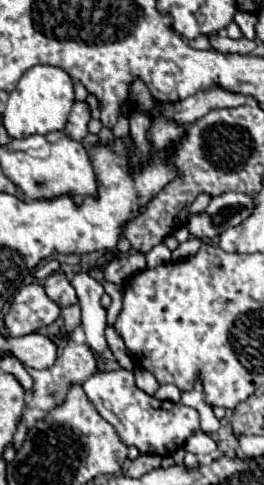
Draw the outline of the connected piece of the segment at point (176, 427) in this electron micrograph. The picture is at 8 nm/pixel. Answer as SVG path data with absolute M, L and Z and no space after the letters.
M115 370L115 372L97 372L83 384L85 394L97 408L97 412L115 426L119 438L125 446L135 446L141 454L171 456L185 440L195 434L199 428L199 412L195 408L177 404L177 402L159 402L153 396L145 394L135 386L133 372Z

